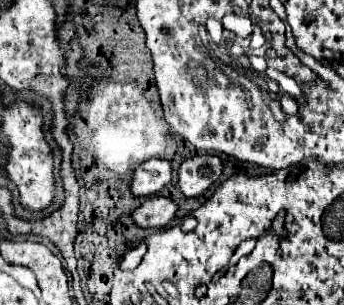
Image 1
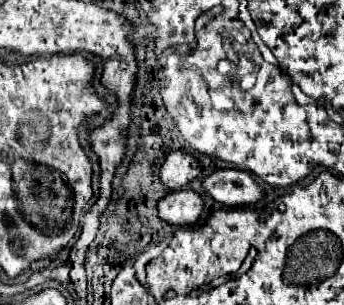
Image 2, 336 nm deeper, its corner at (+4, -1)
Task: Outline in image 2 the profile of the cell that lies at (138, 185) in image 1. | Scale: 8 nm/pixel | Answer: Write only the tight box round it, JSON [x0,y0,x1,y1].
[159,150,201,190]

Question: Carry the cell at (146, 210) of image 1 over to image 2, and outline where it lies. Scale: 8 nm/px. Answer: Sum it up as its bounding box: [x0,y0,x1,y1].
[157,190,203,226]

